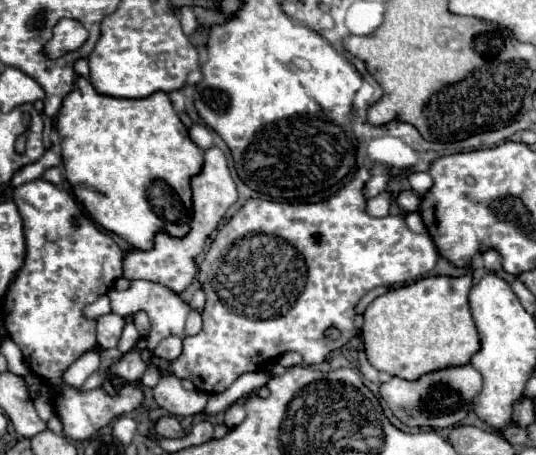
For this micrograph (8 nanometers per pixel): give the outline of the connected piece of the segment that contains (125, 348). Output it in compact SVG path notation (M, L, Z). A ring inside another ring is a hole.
M127 316L127 326L125 326L123 334L121 334L121 340L119 340L117 348L119 348L123 354L127 354L129 350L133 350L133 348L137 346L137 342L139 342L139 332L137 332L137 328L135 328L135 324L133 324L133 318Z

